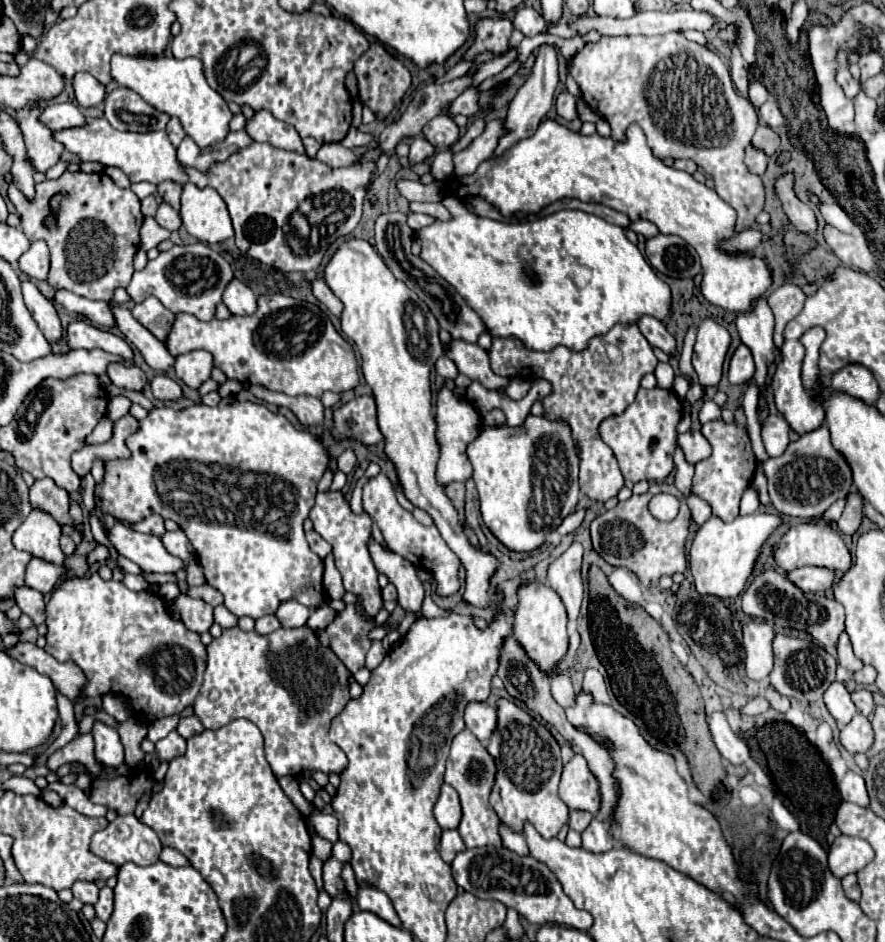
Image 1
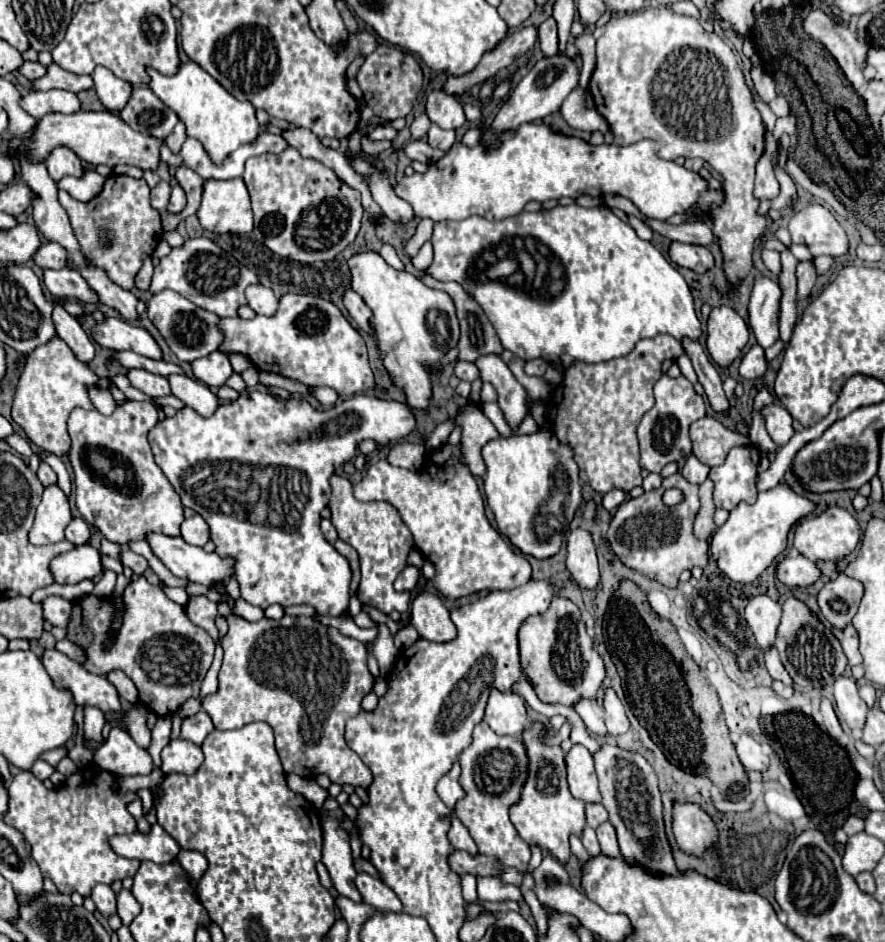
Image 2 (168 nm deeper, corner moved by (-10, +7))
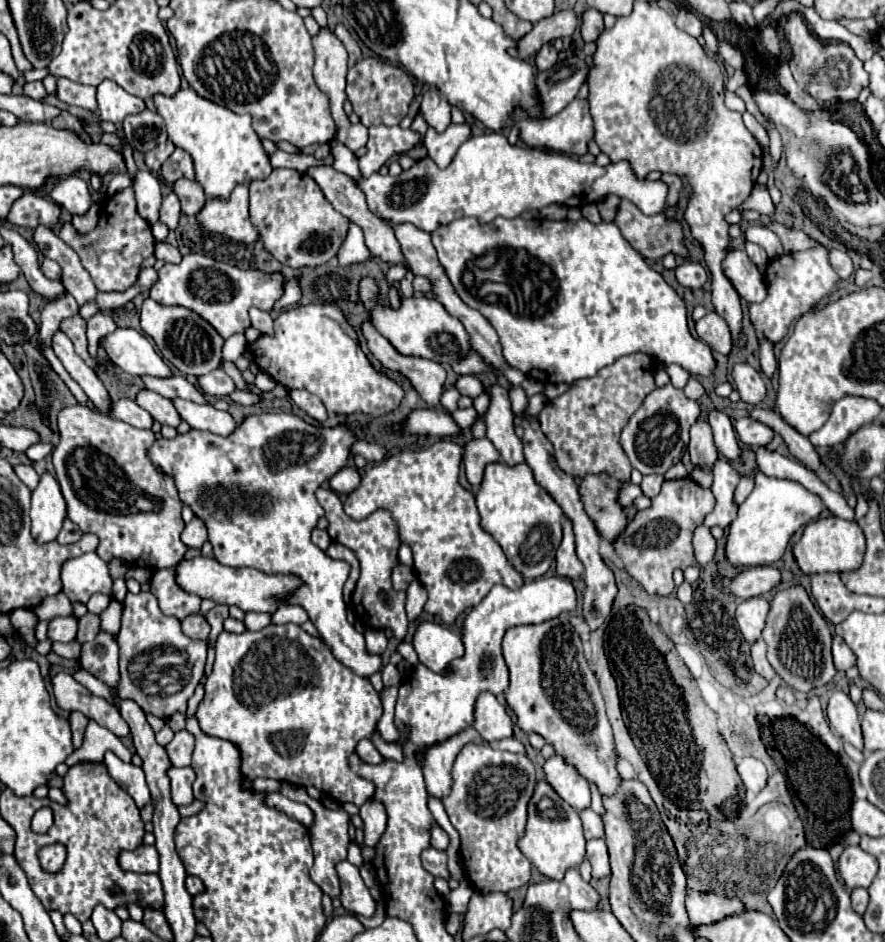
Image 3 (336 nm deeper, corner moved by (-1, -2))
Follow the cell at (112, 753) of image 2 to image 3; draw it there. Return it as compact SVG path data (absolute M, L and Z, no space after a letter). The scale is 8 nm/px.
M112 751L104 755L102 761L108 769L108 775L126 791L132 795L138 807L144 807L150 801L150 791L144 781L144 771L132 763L124 763L120 757L116 757Z

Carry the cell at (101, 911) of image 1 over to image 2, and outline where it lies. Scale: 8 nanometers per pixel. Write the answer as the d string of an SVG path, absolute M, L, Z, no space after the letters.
M121 890L121 894L117 896L117 914L123 920L123 924L129 926L137 916L137 912L141 912L141 906L133 898L133 894L129 890Z

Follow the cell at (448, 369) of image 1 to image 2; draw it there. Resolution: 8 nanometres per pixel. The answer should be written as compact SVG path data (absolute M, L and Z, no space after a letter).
M457 362L455 364L455 376L459 380L467 380L467 382L473 382L475 378L479 378L479 372L477 372L477 366L471 364L471 362Z

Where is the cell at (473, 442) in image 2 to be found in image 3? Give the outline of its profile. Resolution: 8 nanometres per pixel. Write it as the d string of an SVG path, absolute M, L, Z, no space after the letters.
M482 437L482 439L472 439L466 443L464 469L466 469L466 477L474 491L478 491L478 487L480 487L484 465L488 465L492 461L500 461L500 453L496 453L496 447L492 445L492 441Z

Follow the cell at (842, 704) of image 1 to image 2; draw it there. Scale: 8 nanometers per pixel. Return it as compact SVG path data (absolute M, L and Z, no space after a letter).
M837 678L835 680L835 704L839 718L853 730L861 730L865 726L865 716L869 712L869 706L859 698L857 694L857 682L853 678Z

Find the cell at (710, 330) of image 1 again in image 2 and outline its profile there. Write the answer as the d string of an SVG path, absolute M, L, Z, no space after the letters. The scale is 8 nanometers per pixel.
M717 306L707 320L707 348L719 366L729 366L749 340L745 320L729 306Z

